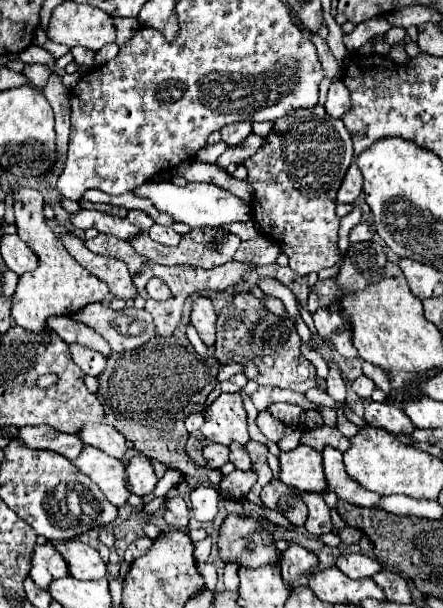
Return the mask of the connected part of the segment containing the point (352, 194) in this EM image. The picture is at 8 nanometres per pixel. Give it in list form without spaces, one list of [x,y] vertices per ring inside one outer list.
[[[353,162],[341,182],[341,188],[339,188],[339,194],[337,194],[337,202],[349,202],[353,204],[357,200],[357,196],[361,194],[363,190],[363,176],[361,176],[361,170],[359,166]]]

